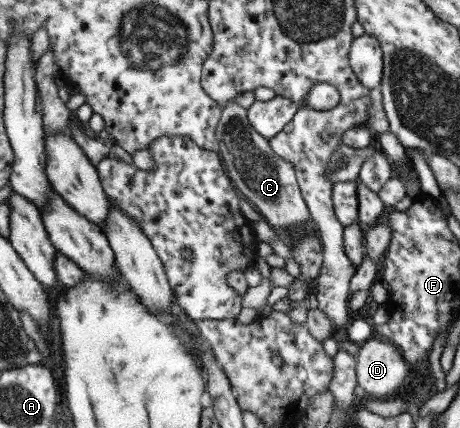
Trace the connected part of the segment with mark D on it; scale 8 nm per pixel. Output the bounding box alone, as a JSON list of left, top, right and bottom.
[355,335,409,399]

